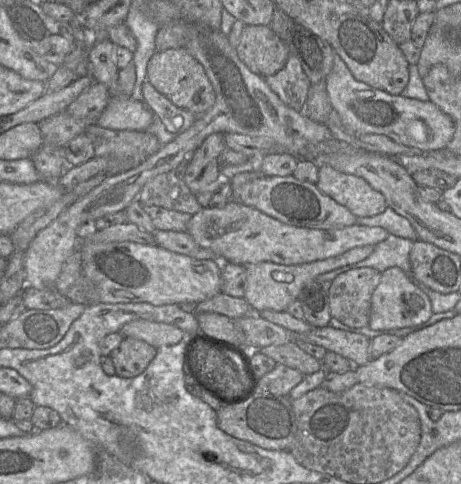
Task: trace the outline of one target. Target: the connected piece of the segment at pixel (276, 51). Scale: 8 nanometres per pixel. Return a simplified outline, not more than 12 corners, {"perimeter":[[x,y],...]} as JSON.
{"perimeter":[[246,25],[235,48],[256,75],[281,70],[289,47],[265,25]]}

